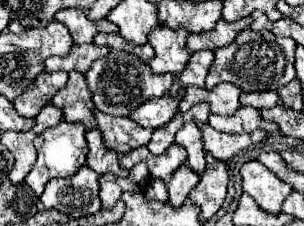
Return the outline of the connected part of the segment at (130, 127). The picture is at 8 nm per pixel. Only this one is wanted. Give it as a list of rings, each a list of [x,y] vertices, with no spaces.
[[[96,111],[96,123],[98,129],[102,131],[104,145],[116,153],[128,153],[132,149],[144,147],[150,141],[152,131],[138,125],[130,117],[114,117],[114,115],[104,115],[102,111]]]

